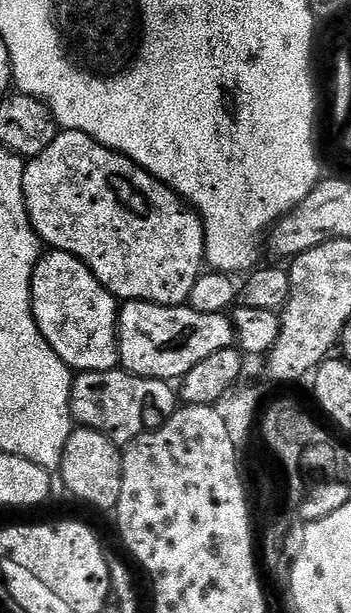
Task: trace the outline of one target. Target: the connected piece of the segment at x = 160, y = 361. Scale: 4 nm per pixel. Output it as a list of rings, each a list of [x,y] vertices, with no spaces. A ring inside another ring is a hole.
[[[128,300],[119,310],[119,362],[132,377],[144,376],[154,382],[182,381],[197,362],[205,362],[218,352],[234,349],[237,344],[235,322],[221,312],[199,312],[190,306],[170,308],[160,304],[146,304],[144,300]]]

